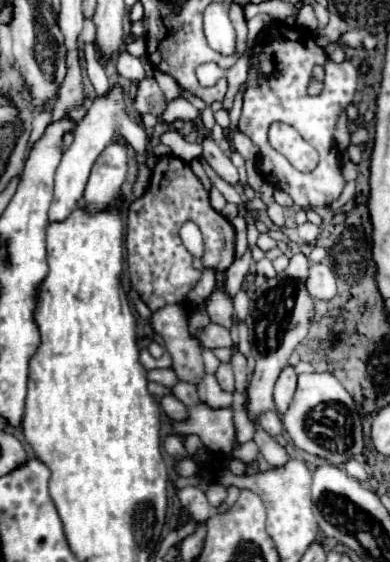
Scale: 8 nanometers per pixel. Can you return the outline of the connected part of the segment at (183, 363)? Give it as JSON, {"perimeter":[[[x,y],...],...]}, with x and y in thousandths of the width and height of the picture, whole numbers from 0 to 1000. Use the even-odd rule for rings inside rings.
{"perimeter":[[[426,543],[390,560],[390,585],[421,600],[426,625],[441,632],[441,657],[462,678],[508,685],[518,678],[523,646],[518,646],[518,614],[482,593],[482,553],[472,543]]]}

